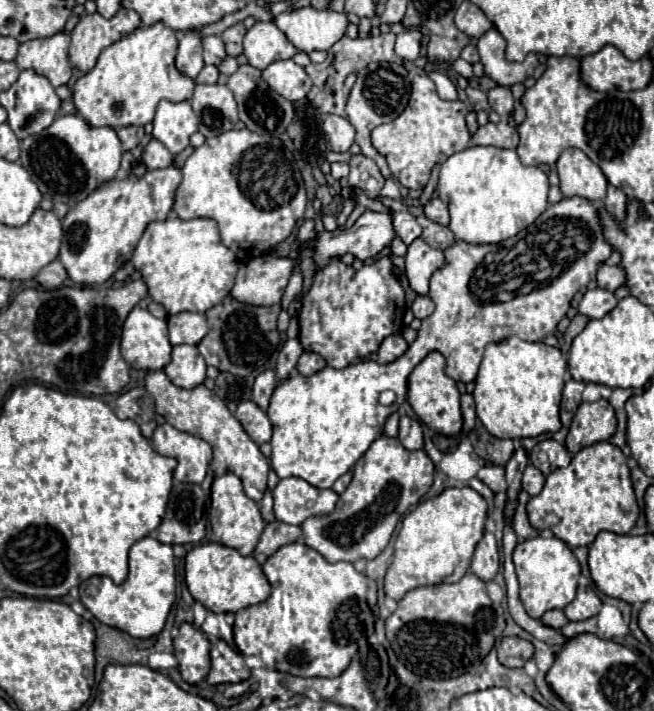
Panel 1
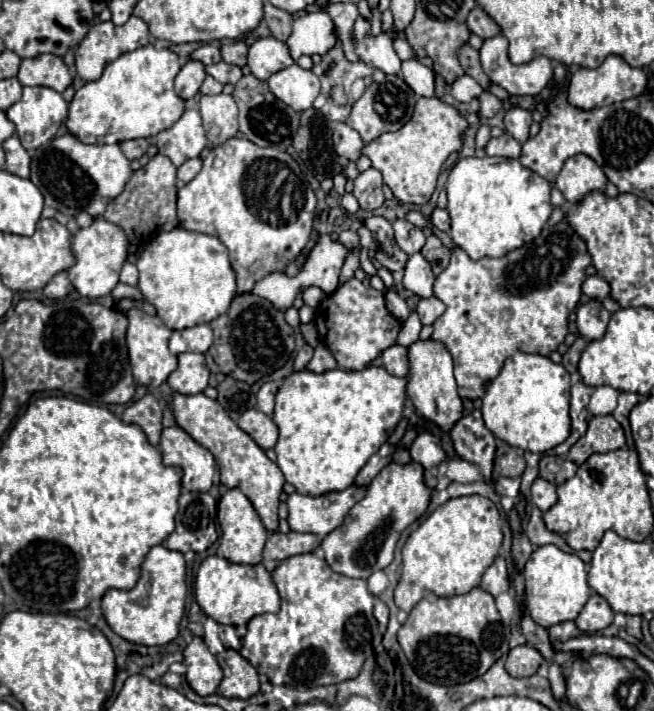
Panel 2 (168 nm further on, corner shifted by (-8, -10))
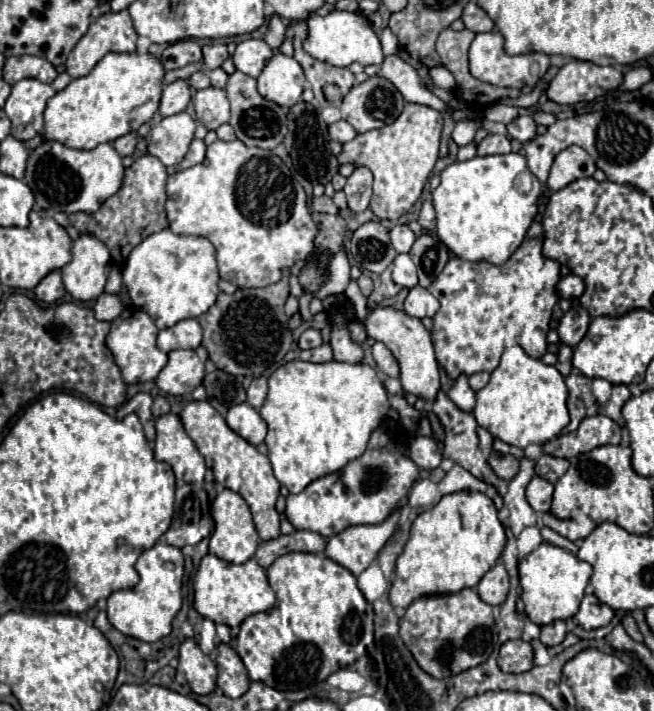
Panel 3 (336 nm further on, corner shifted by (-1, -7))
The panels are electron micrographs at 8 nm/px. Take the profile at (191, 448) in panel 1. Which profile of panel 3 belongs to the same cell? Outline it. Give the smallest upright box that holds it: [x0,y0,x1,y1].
[154,412,206,484]

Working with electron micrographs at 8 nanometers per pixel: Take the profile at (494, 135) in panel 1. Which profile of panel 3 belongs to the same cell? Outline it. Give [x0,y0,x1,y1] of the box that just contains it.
[478,134,512,156]

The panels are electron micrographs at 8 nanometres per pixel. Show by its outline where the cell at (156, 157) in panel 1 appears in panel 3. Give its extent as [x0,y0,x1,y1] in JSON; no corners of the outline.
[74,154,168,266]

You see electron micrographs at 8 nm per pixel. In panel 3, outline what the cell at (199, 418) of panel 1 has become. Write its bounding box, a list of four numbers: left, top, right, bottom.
[180,402,280,540]

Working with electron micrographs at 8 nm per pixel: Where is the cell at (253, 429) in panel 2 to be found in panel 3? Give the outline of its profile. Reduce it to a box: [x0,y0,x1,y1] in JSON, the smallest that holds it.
[226,402,268,446]

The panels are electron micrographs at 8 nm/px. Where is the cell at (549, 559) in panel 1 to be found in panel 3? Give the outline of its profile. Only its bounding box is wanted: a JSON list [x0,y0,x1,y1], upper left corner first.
[518,542,592,626]

